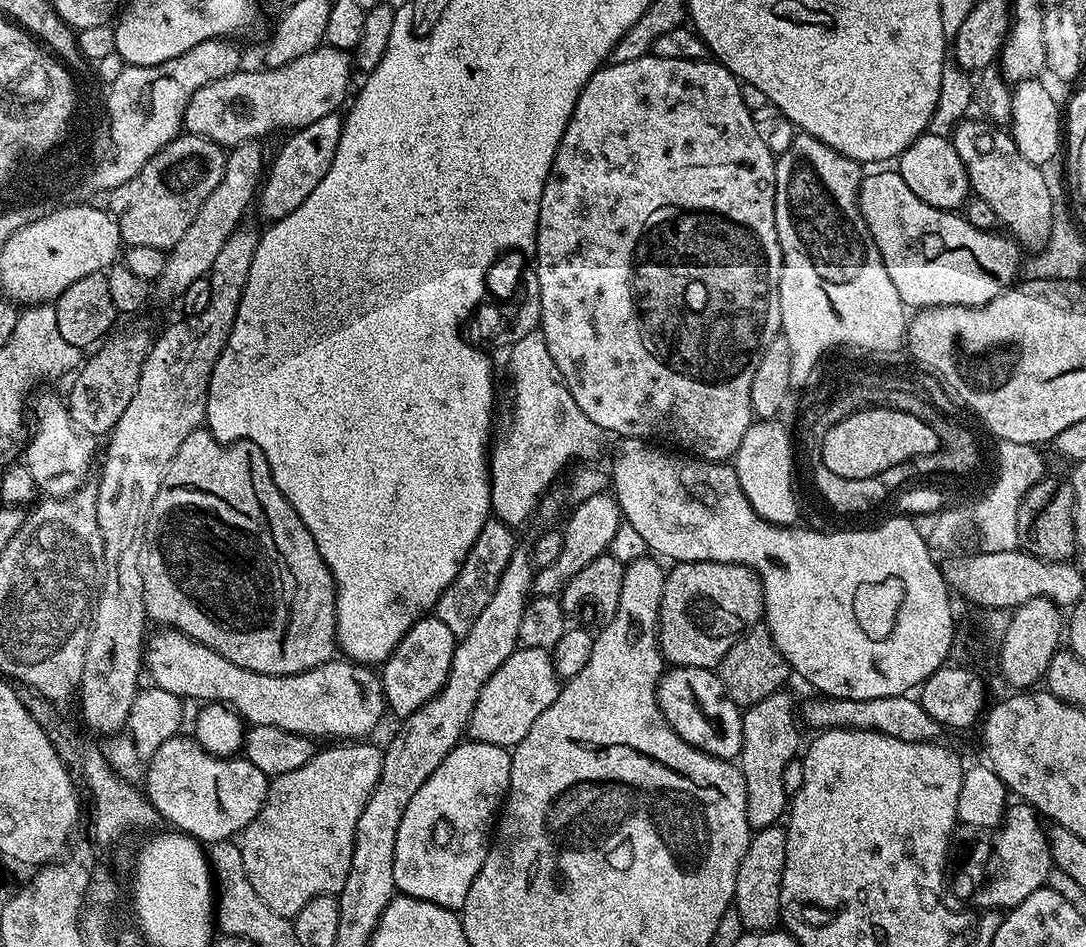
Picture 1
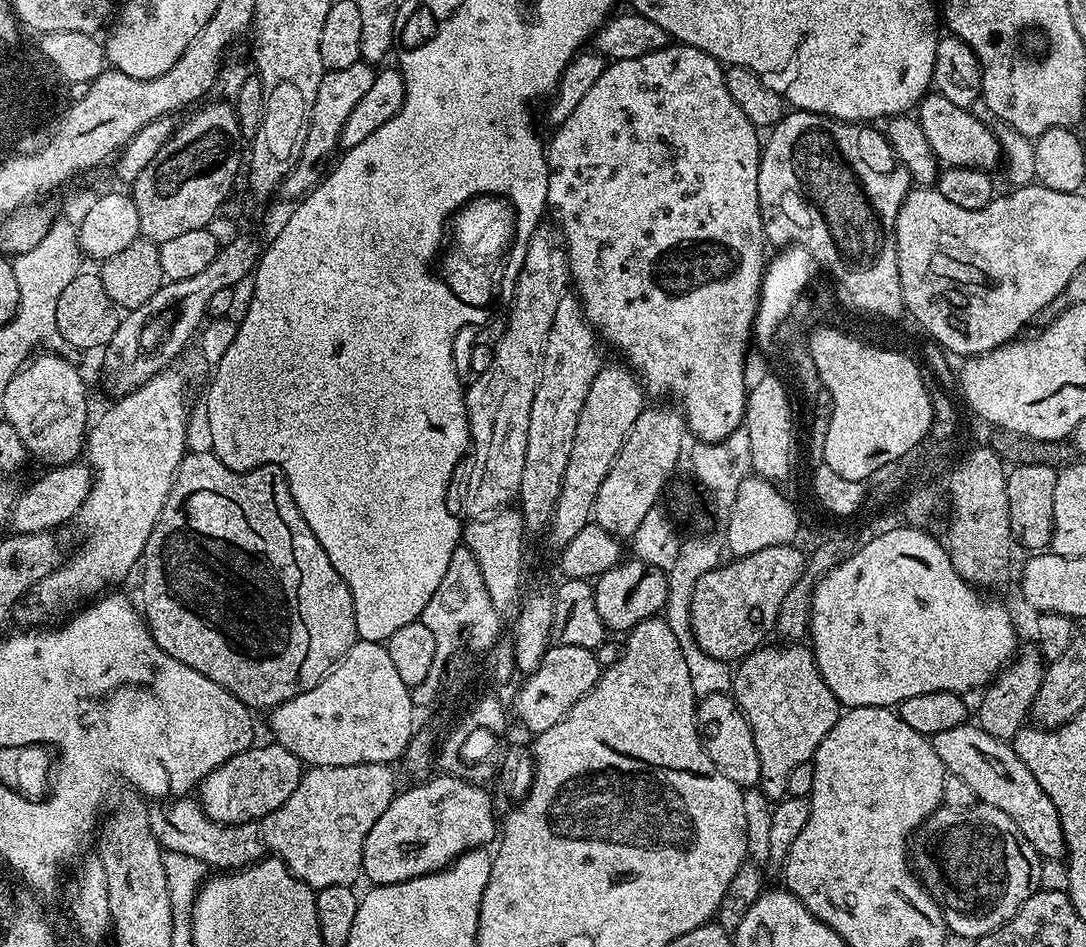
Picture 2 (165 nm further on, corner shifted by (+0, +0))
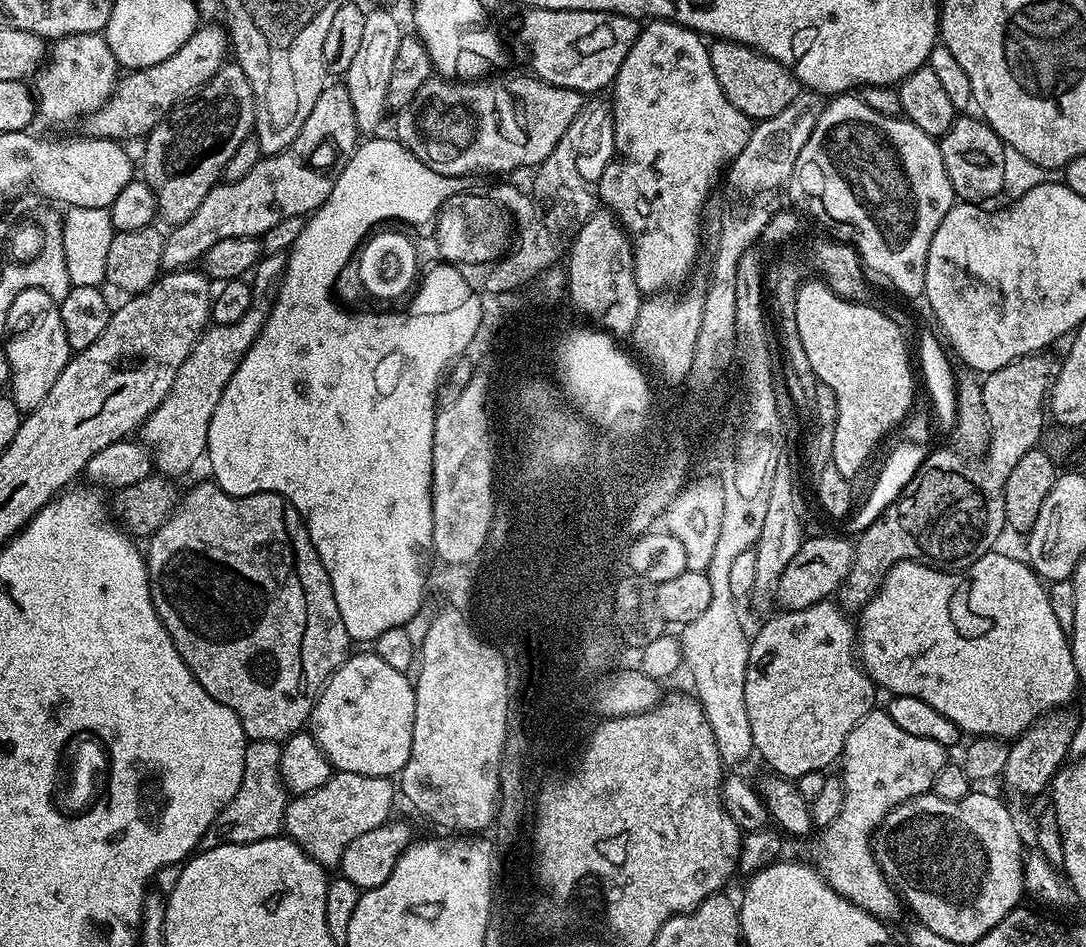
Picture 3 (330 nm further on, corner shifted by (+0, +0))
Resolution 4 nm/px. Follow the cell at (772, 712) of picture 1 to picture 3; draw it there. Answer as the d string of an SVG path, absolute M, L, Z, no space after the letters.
M831 599L818 602L814 606L806 606L802 610L780 610L777 616L772 616L751 637L749 646L749 662L745 674L745 704L747 717L750 720L750 732L753 734L753 749L755 755L760 755L772 767L771 771L781 778L795 778L811 772L824 772L835 765L844 754L846 738L850 738L850 730L862 722L869 712L877 707L876 695L878 689L872 679L858 663L858 649L856 647L856 624L847 611L839 603Z

